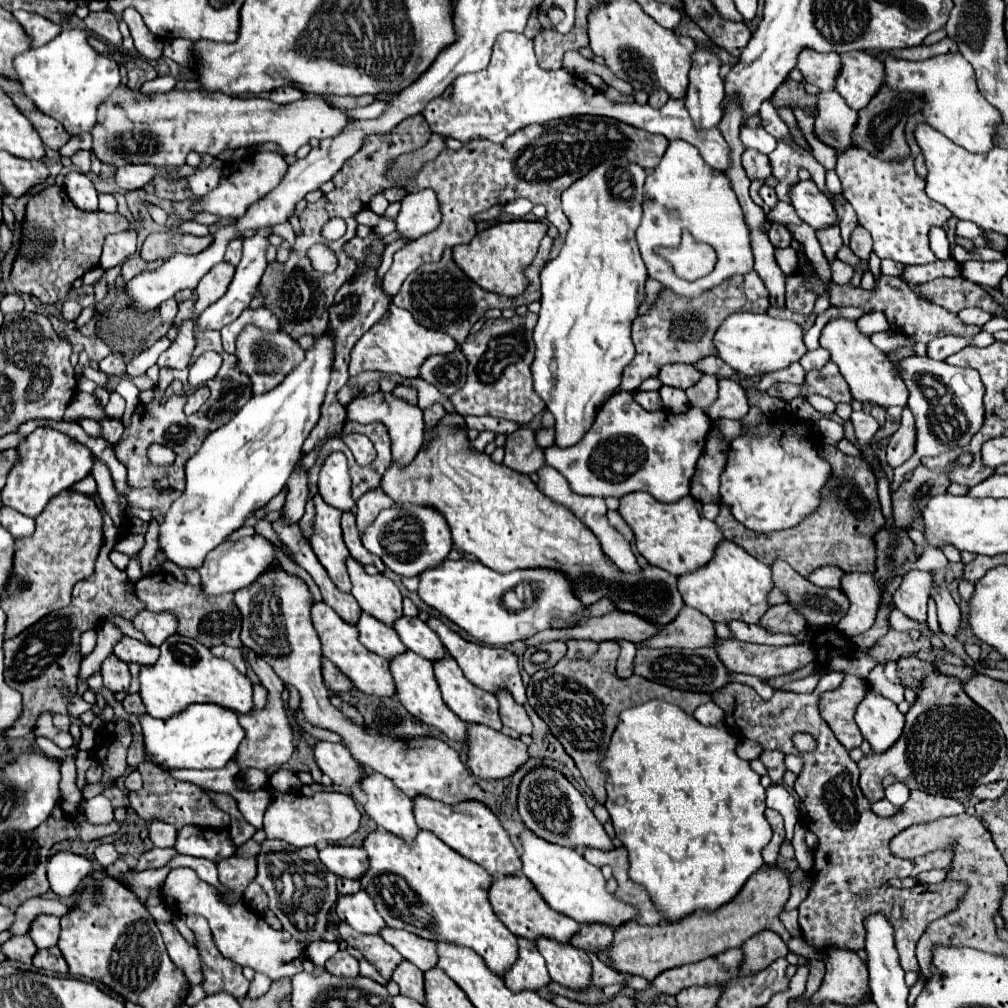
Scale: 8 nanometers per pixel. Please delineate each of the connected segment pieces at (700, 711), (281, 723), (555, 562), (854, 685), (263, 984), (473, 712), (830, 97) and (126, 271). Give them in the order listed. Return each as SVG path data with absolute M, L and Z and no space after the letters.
M704 703L704 705L700 705L694 711L694 717L702 725L710 725L710 727L722 727L724 725L724 711L716 703Z
M242 647L242 653L244 653L248 665L254 669L254 673L260 677L262 685L268 689L268 705L258 713L240 715L240 725L244 727L246 737L240 743L240 749L236 751L236 759L238 759L240 771L244 771L248 767L258 767L262 771L274 771L274 769L282 767L294 753L294 729L288 719L288 709L284 707L284 703L280 699L284 683L272 671L272 667L266 661L262 661L260 657L256 657L256 653L252 653L248 647Z
M446 413L432 429L432 439L418 451L414 461L410 461L404 467L398 465L396 461L390 463L380 481L380 489L384 489L384 493L390 495L396 503L432 505L432 509L440 509L452 531L454 545L464 553L476 555L480 563L500 573L526 567L560 569L568 573L568 579L572 581L572 587L584 605L592 605L602 597L610 597L612 601L616 601L620 611L638 613L656 623L658 627L664 627L676 617L684 601L680 599L674 575L668 575L664 569L658 567L644 567L642 575L630 575L608 563L602 555L596 535L582 521L578 521L574 513L570 513L570 509L544 497L544 493L540 493L538 485L528 475L512 471L502 463L494 463L490 455L472 449L468 429L470 427L466 425L460 413Z
M848 675L842 687L820 695L820 703L818 703L820 715L826 719L826 723L830 725L830 729L836 733L836 737L846 749L860 747L862 743L860 729L854 721L854 711L862 701L866 689L868 689L866 681Z
M256 973L256 975L254 975L254 979L252 979L252 983L250 983L250 989L248 989L248 995L246 995L246 997L250 997L250 999L262 997L264 993L268 993L270 983L272 983L272 981L270 981L266 975Z
M444 655L434 663L434 675L440 685L444 703L466 723L482 723L492 729L500 729L502 721L498 717L498 699L472 685L464 675L458 663Z
M818 91L816 97L818 113L822 117L816 117L814 133L822 143L834 147L838 153L844 153L850 149L852 127L858 119L856 111L850 109L836 91Z
M140 255L130 257L128 261L122 263L122 277L130 277L130 271L142 271L142 269L146 269L146 263L148 261L144 261Z

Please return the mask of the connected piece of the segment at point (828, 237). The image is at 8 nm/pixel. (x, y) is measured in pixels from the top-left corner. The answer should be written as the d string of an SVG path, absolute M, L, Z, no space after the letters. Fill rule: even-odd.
M830 225L830 229L816 229L816 237L828 259L832 259L836 255L836 251L842 247L842 237L840 237L838 225Z

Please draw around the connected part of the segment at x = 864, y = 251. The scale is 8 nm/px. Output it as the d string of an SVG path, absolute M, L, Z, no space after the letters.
M858 225L858 227L852 231L850 247L852 247L852 251L854 251L858 257L868 259L870 251L872 251L872 237L870 237L870 233L868 233L862 225Z

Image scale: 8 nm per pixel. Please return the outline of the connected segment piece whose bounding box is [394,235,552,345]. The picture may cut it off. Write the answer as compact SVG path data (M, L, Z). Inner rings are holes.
M544 237L540 243L540 249L534 257L534 261L524 269L524 275L528 279L528 287L522 295L512 297L512 299L496 299L494 293L482 291L474 281L470 281L460 267L452 261L450 249L444 251L444 257L438 263L426 263L420 265L420 269L416 269L416 273L408 275L408 279L404 281L400 293L396 295L394 303L402 309L408 309L414 319L422 325L426 325L428 329L436 329L436 331L444 331L448 333L458 345L462 345L470 333L470 327L478 321L478 315L482 315L486 309L498 307L498 309L516 309L518 305L528 305L532 301L540 299L540 269L542 265L548 261L548 253L552 247L552 237Z

